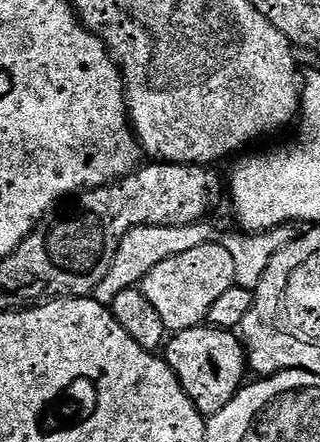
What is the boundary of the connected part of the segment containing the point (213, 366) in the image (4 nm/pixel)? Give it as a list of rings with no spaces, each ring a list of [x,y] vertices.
[[[207,324],[175,331],[167,339],[162,357],[174,376],[178,376],[194,408],[198,408],[198,412],[205,416],[222,412],[245,385],[244,374],[249,373],[248,353],[244,351],[241,335],[231,330],[218,330]]]

